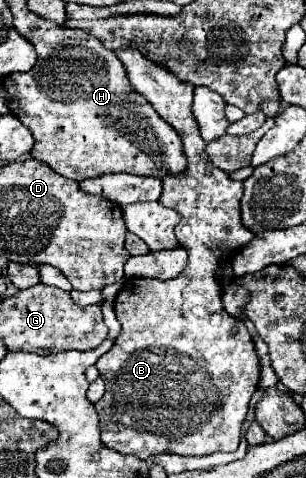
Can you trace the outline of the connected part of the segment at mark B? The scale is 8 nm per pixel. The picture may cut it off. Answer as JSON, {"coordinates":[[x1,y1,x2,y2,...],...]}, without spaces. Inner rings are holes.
{"coordinates":[[117,51,117,57,123,61,125,69,127,69,127,75,129,75,129,81,131,85,145,97,149,99,149,103,153,105,153,109,159,113,161,119,165,119,181,137,183,141,183,153,187,157,187,167,183,173,179,175,167,175,163,179,163,185,165,185,165,193,161,195,159,203,165,205,165,207,171,207,171,209,177,209,183,217,181,217,181,223,177,225,175,229,175,235,179,239,179,245,189,253,189,263,185,265,185,269,179,273,179,277,175,279,169,279,169,281,155,281,155,279,127,279,123,283,123,289,117,293,115,297,115,313,117,313,117,319,119,323,123,325,119,337,115,339,113,347,95,363,95,367,99,369,101,377,105,377,105,385,107,385,107,391,105,395,95,403,95,409,99,413,99,427,101,427,101,441,105,447,109,449,115,449,119,453,131,453,139,459,149,459,153,455,159,455,159,453,177,453,177,455,197,455,197,457,203,457,203,455,211,455,215,451,237,451,239,447,239,439,241,439,241,425,245,421,245,413,249,409,249,401,253,397,253,393,257,391,257,383,259,383,259,361,257,361,257,353,253,349,253,341,251,341,251,335,247,331,247,327,241,323,241,327,237,327,237,321,233,317,229,317,229,313,225,313,225,309,221,309,221,283,217,281,217,267,225,263,225,259,229,259,229,249,237,249,237,245,247,245,251,239,253,239,253,233,241,223,241,197,243,197,243,183,241,181,231,181,229,175,221,169,217,169,215,165,211,165,209,157,205,155,205,141,201,139,199,135,199,127,197,123,193,121,193,113,191,113,191,99,193,99,193,85,185,85,183,81,177,81,177,77,173,77,173,73,161,69,159,65,153,65,153,61,145,59,141,53,137,51],[231,327,237,327,237,333,231,335]]}

